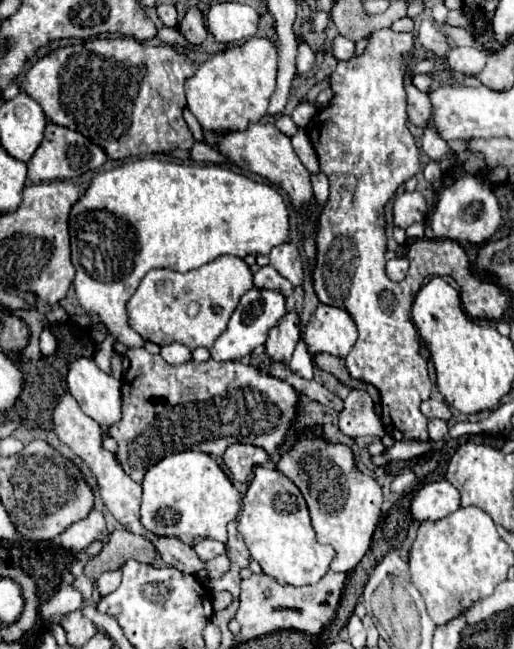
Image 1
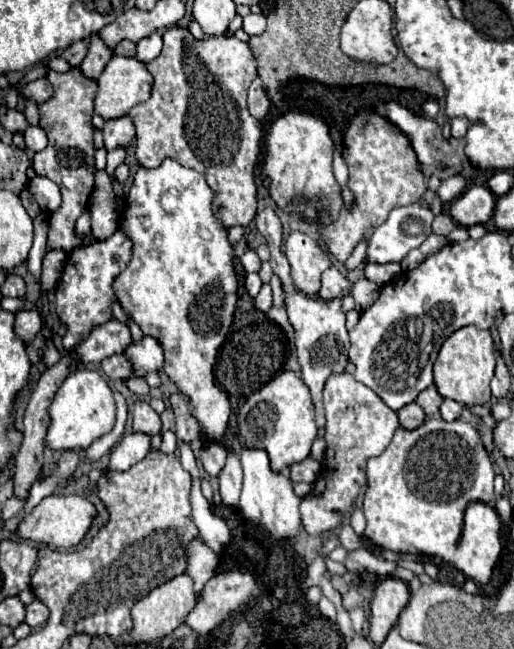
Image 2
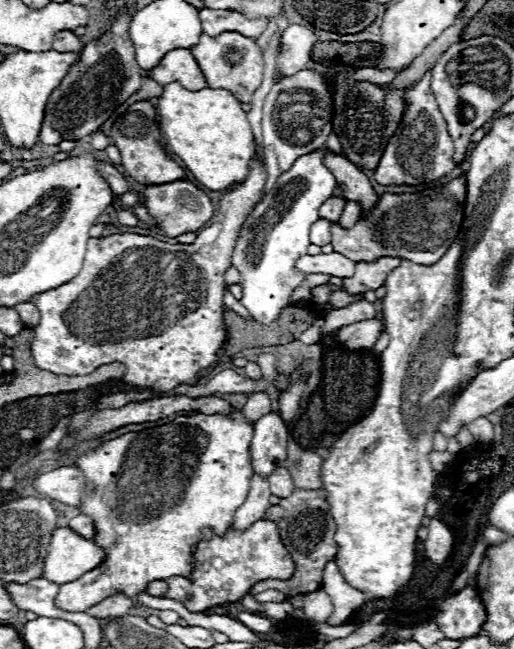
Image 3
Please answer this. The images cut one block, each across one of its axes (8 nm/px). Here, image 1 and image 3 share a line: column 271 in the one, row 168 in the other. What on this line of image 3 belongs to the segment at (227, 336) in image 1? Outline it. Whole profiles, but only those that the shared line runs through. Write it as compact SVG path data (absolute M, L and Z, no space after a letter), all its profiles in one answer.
M328 146L316 148L306 156L300 156L288 172L284 172L270 194L250 212L240 228L240 236L234 246L232 266L242 274L242 304L248 308L250 316L262 326L270 326L280 312L290 304L292 290L302 282L306 274L296 270L294 262L306 254L310 244L310 226L318 220L318 208L334 196L338 188L336 176L324 166L324 156L332 152Z

